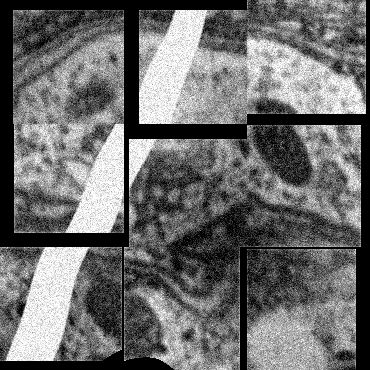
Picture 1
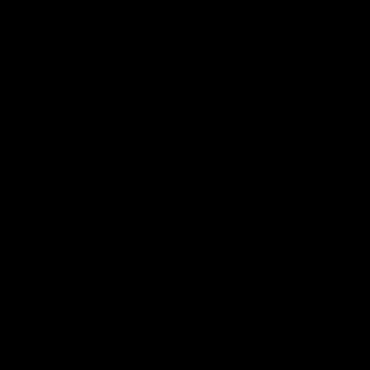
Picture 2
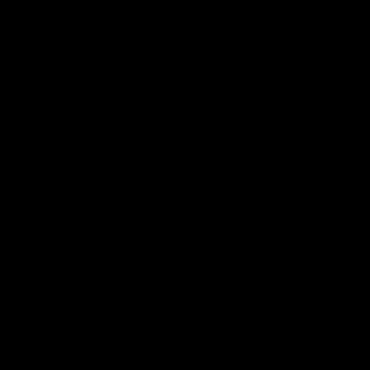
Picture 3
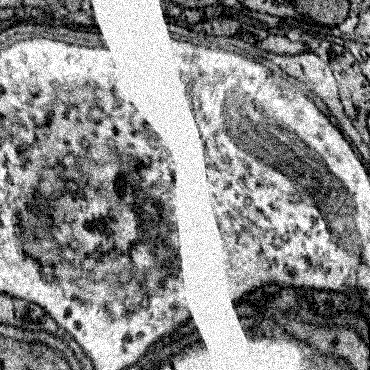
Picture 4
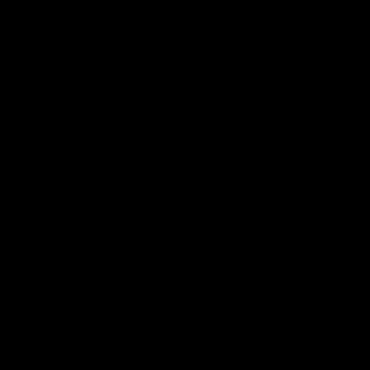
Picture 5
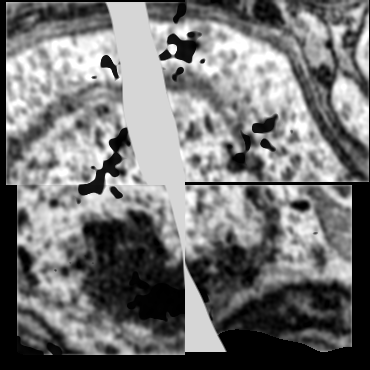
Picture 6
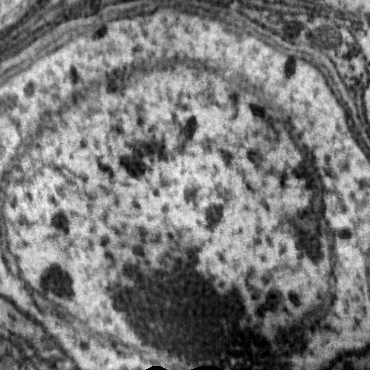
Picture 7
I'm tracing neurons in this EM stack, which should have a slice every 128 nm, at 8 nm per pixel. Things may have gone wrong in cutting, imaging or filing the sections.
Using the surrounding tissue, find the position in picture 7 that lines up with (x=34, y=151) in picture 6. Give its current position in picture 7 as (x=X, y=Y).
(x=77, y=142)

